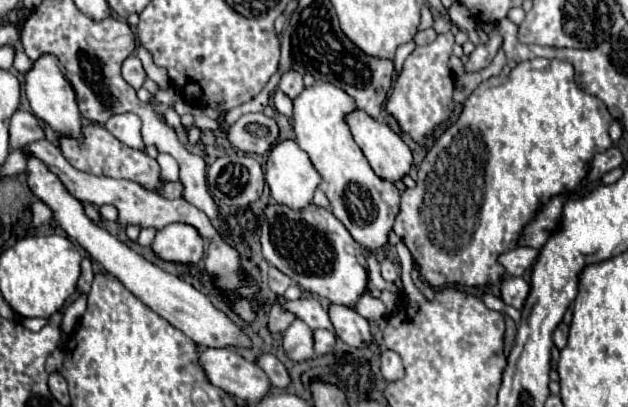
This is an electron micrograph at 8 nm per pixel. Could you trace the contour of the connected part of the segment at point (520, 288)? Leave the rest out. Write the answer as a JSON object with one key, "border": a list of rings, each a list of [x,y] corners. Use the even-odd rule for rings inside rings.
{"border":[[[507,278],[501,282],[499,296],[507,306],[521,310],[527,294],[529,294],[529,284],[523,278]]]}

